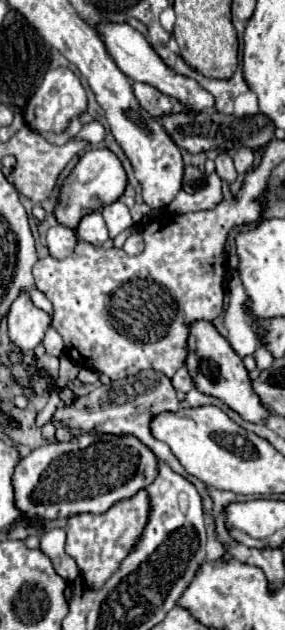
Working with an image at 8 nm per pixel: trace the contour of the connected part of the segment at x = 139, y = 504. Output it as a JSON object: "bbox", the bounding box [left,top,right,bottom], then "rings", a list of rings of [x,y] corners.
{"bbox":[65,488,151,590],"rings":[[[143,488],[133,498],[119,500],[103,514],[77,514],[67,520],[65,552],[77,562],[81,578],[89,590],[103,588],[103,584],[119,570],[119,564],[127,558],[127,552],[135,548],[135,540],[139,540],[139,536],[143,534],[149,512],[151,500],[149,492]]]}

